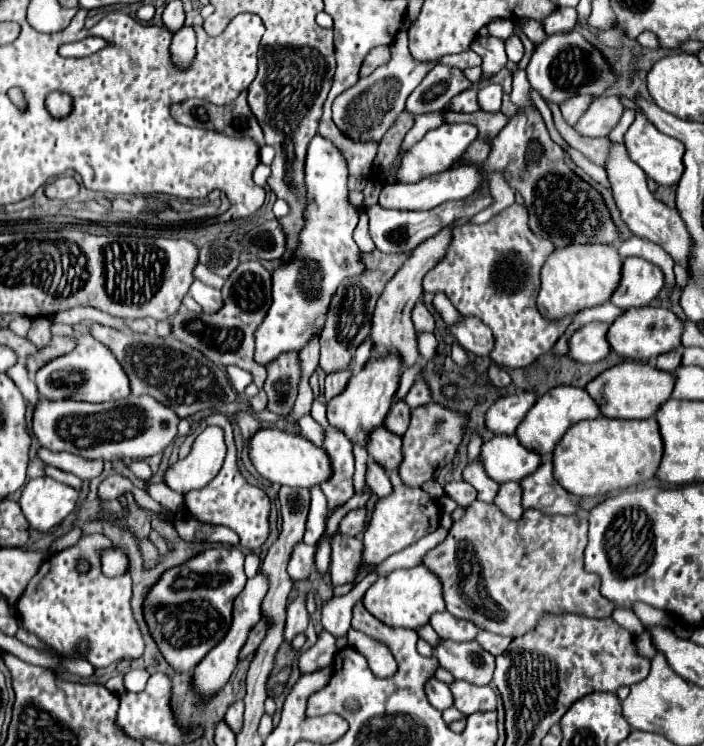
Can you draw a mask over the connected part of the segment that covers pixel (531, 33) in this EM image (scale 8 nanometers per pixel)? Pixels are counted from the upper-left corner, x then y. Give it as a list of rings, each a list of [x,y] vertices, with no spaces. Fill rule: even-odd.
[[[520,20],[520,22],[522,22],[522,28],[524,28],[526,36],[528,36],[534,44],[546,40],[546,32],[544,32],[542,22],[536,22],[536,20]]]

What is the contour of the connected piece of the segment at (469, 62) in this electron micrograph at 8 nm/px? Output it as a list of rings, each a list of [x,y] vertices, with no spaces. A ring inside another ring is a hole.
[[[468,50],[468,52],[462,52],[462,54],[450,54],[450,56],[444,56],[440,60],[442,64],[448,64],[448,66],[454,66],[454,68],[460,68],[460,70],[466,70],[470,66],[480,66],[480,58]]]

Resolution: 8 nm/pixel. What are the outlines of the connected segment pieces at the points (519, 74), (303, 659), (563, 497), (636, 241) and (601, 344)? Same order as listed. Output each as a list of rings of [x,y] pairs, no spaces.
[[[508,61],[506,68],[512,71],[512,92],[510,94],[510,101],[517,107],[523,108],[532,105],[530,98],[530,83],[527,79],[527,74],[524,69],[518,69],[517,65],[513,62]]]
[[[322,632],[318,636],[318,642],[300,654],[300,660],[298,660],[300,672],[306,674],[306,672],[316,672],[316,670],[332,666],[336,652],[338,652],[338,648],[336,648],[334,636],[328,632]]]
[[[542,456],[542,464],[536,472],[518,482],[522,488],[522,508],[536,508],[546,514],[574,514],[578,512],[576,502],[572,502],[570,494],[564,492],[552,478],[552,460],[550,456]]]
[[[628,238],[628,240],[622,240],[620,246],[618,246],[618,252],[622,258],[628,258],[628,256],[640,256],[640,258],[646,258],[648,262],[654,262],[666,276],[666,282],[664,282],[664,290],[668,292],[668,296],[674,292],[676,288],[676,278],[674,278],[674,262],[672,258],[654,242],[648,242],[644,238]]]
[[[590,322],[580,326],[568,338],[568,358],[586,364],[586,362],[598,362],[604,356],[608,356],[610,344],[606,342],[606,330],[608,324],[602,322]]]

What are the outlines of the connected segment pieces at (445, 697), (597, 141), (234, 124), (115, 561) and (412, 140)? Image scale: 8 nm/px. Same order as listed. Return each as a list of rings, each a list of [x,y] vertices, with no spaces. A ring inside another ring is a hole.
[[[438,678],[428,680],[428,684],[426,684],[426,694],[428,694],[430,704],[432,704],[436,710],[440,710],[440,712],[446,710],[446,708],[450,708],[450,706],[454,706],[450,688],[448,688],[444,682],[440,682]]]
[[[552,104],[550,106],[552,114],[554,114],[554,124],[556,124],[556,130],[562,134],[562,138],[572,146],[576,148],[578,152],[582,152],[590,162],[598,164],[604,168],[608,156],[610,156],[610,144],[608,144],[608,138],[586,138],[582,136],[580,132],[576,132],[574,128],[568,128],[568,124],[564,124],[564,118],[560,114],[560,110]]]
[[[242,92],[232,104],[216,106],[206,100],[184,100],[172,104],[170,112],[178,124],[192,126],[192,128],[206,128],[226,136],[248,136],[264,146],[262,128],[252,114],[246,92]]]
[[[112,548],[102,556],[102,572],[106,576],[120,576],[128,568],[128,558],[120,548]]]
[[[440,110],[440,112],[432,112],[432,114],[416,116],[416,122],[414,122],[412,130],[406,134],[406,138],[404,138],[404,142],[402,142],[402,150],[400,150],[400,154],[402,154],[406,148],[410,148],[412,144],[416,144],[428,130],[440,126],[440,124],[444,122],[444,120],[442,120],[442,112],[444,112],[444,110]]]

